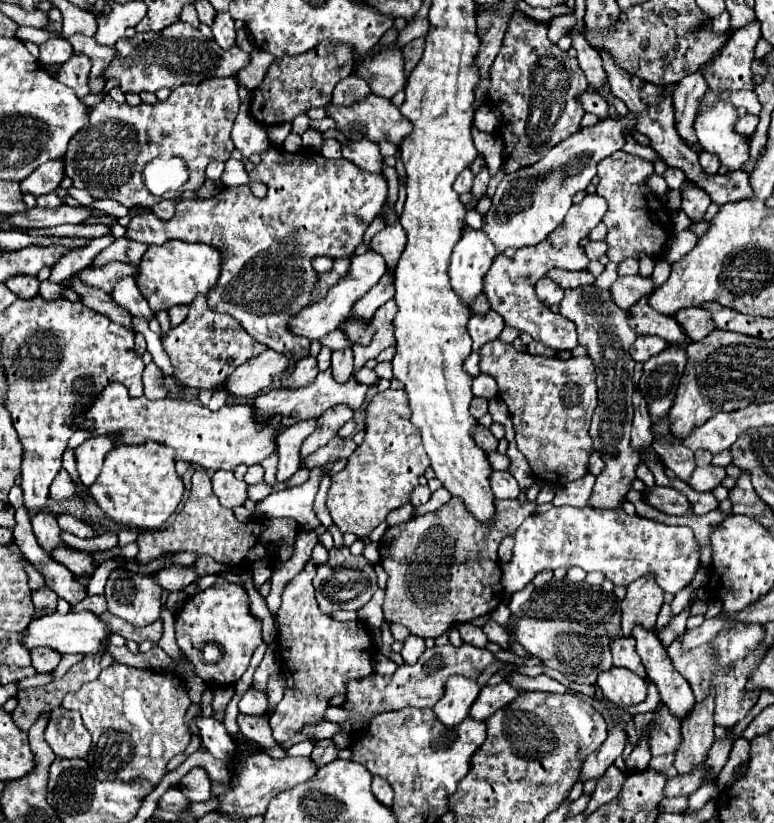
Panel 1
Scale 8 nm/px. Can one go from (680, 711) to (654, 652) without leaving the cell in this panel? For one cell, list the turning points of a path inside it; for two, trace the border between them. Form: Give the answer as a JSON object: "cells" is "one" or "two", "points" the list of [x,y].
{"cells":"one","points":[[667,690]]}

